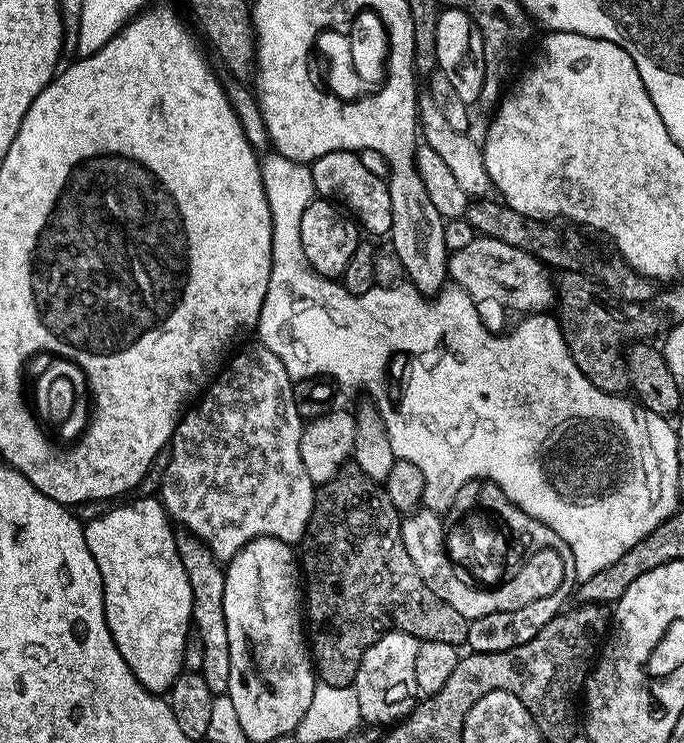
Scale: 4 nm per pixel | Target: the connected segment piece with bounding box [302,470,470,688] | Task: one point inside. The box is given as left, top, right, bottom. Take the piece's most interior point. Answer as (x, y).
(360, 583)

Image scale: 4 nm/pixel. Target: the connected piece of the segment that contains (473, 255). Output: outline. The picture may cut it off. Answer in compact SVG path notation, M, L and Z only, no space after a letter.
M477 235L470 246L451 253L448 257L451 283L475 300L480 318L489 326L504 320L504 308L519 314L544 314L557 303L558 288L548 275L549 269L528 252L518 250L498 238Z

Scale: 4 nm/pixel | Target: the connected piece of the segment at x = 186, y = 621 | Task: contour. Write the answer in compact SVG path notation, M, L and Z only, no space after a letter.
M135 498L136 500L129 499L127 502L117 503L115 506L117 508L112 508L109 510L101 511L101 514L98 518L94 518L93 520L87 521L84 524L84 537L86 538L86 546L90 550L90 554L94 554L94 562L98 562L98 570L102 574L102 582L104 583L104 613L106 614L106 622L108 623L108 629L110 630L110 634L114 638L114 642L118 646L118 650L122 654L122 658L126 662L126 666L130 666L130 670L134 674L134 678L138 678L138 682L146 689L147 692L155 692L157 694L167 693L168 689L172 687L174 681L180 676L181 672L185 671L184 666L184 647L186 646L186 634L190 631L190 625L192 623L192 595L190 594L190 582L186 578L186 570L182 566L182 562L180 561L180 555L178 554L178 550L176 549L176 542L178 539L177 533L172 533L172 528L174 529L173 521L170 519L167 510L164 508L163 504L160 503L159 499L156 498Z

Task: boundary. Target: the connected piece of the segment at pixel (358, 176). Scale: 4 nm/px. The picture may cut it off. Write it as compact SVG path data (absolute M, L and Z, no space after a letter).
M331 151L311 164L311 178L317 195L321 199L338 202L355 216L359 225L378 236L392 231L393 206L390 202L387 181L373 174L362 164L359 153L350 151Z

